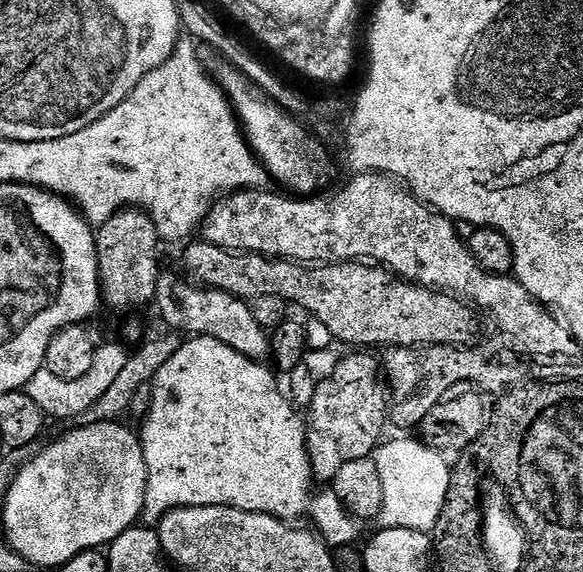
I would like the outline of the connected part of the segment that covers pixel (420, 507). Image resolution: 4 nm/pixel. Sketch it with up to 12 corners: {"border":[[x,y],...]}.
{"border":[[413,438],[375,451],[386,530],[429,534],[453,472]]}

